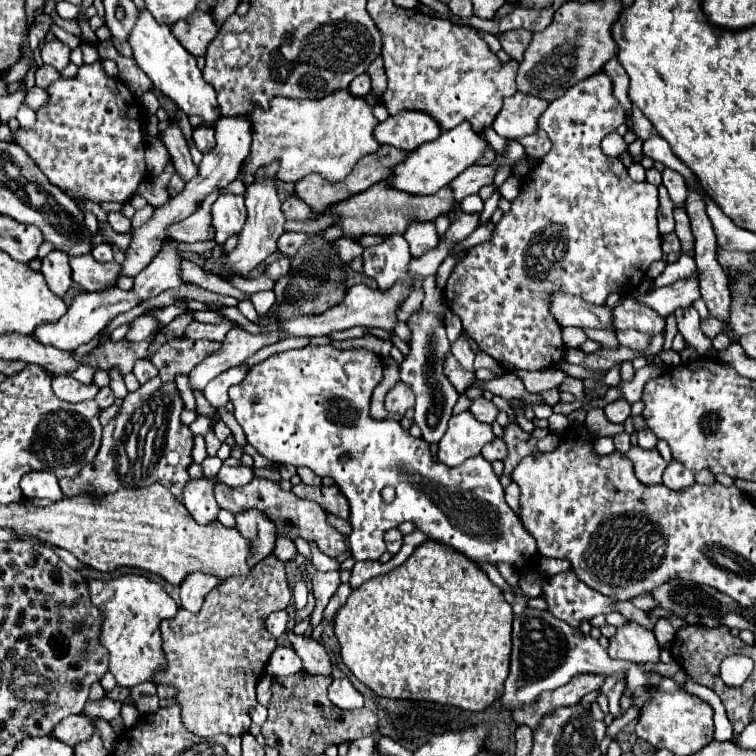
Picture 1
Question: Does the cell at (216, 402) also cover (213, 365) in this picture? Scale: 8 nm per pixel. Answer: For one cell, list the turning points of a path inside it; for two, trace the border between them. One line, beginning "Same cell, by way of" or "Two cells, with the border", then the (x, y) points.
Two cells, with the border (203, 391), (210, 383), (210, 380), (219, 376), (222, 372), (234, 366), (244, 364)

